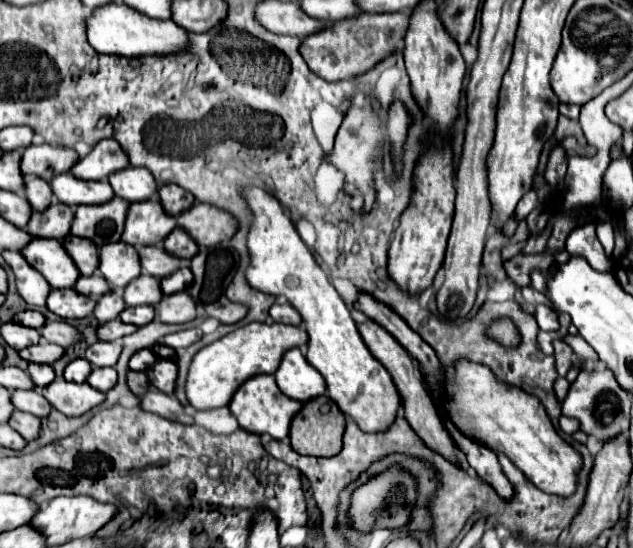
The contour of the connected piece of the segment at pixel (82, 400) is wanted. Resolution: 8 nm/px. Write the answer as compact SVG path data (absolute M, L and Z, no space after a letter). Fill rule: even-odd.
M56 378L40 392L52 404L52 408L56 408L66 416L80 416L104 400L104 392L94 390L86 382L76 384L76 382L66 382L62 378Z

